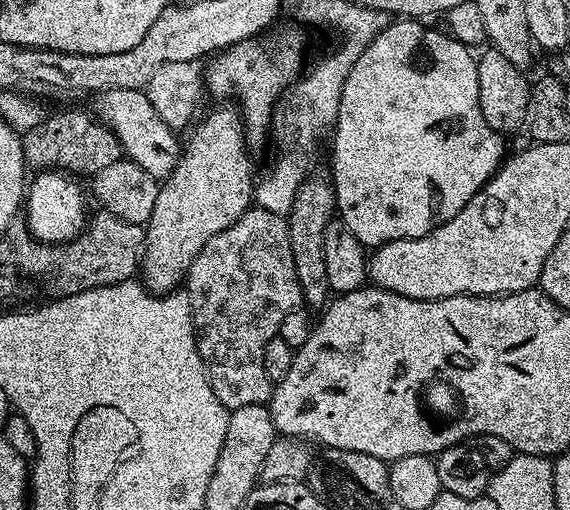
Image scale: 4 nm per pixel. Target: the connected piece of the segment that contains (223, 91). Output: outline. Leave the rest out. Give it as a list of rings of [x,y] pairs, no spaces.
[[[281,32],[269,43],[267,48],[261,48],[260,39],[248,39],[240,44],[231,45],[224,51],[219,51],[208,61],[203,72],[203,84],[213,96],[218,96],[218,101],[225,102],[228,96],[234,96],[238,100],[239,111],[243,121],[245,139],[250,145],[266,143],[271,132],[271,121],[273,119],[273,105],[276,104],[281,93],[302,75],[301,68],[301,38],[295,32]]]

